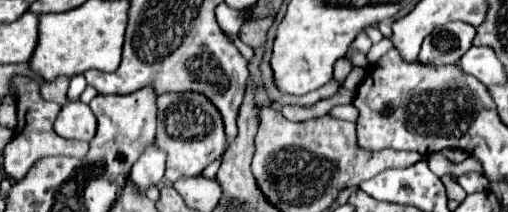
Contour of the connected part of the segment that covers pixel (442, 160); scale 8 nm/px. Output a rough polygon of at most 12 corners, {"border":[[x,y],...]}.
{"border":[[440,152],[429,154],[428,165],[439,178],[477,171],[483,175],[479,159],[453,163]]}

